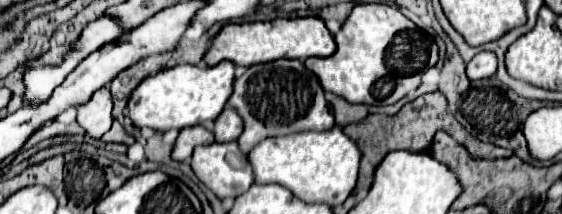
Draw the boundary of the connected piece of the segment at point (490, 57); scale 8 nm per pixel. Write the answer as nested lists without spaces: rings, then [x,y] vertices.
[[[482,51],[478,53],[468,65],[466,65],[466,73],[470,77],[470,81],[478,81],[478,79],[486,79],[492,77],[496,73],[496,53],[490,51]]]

